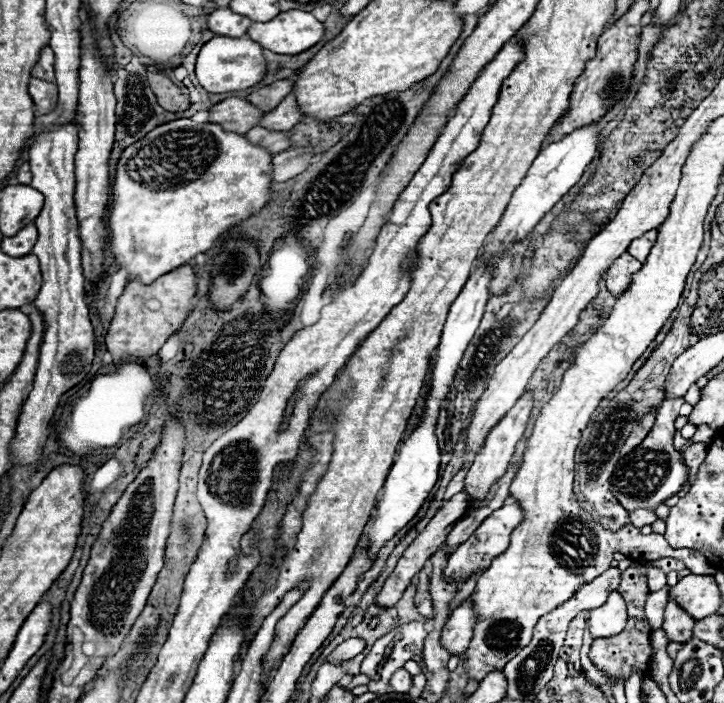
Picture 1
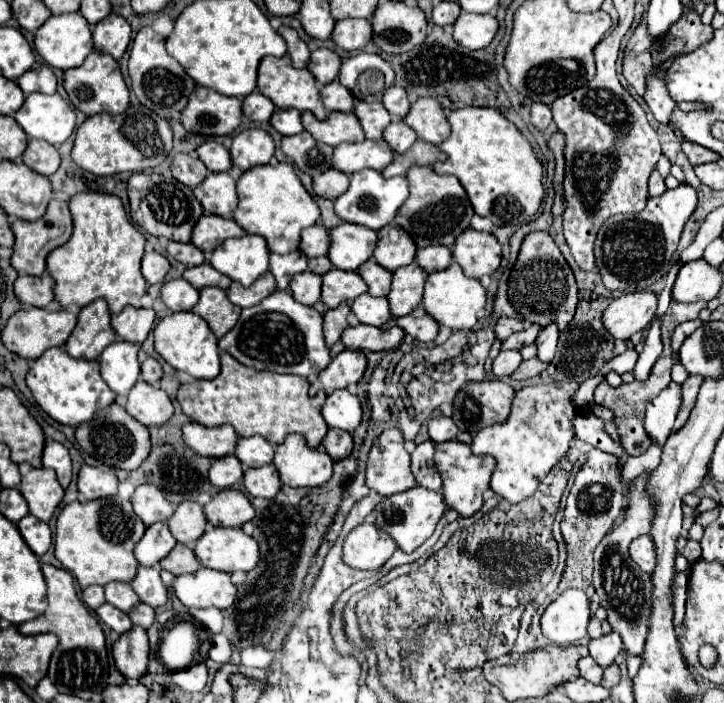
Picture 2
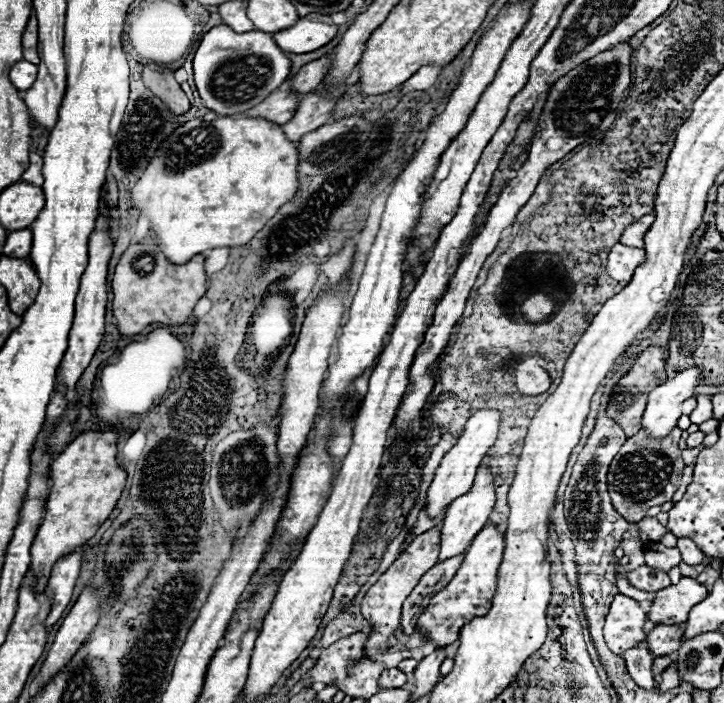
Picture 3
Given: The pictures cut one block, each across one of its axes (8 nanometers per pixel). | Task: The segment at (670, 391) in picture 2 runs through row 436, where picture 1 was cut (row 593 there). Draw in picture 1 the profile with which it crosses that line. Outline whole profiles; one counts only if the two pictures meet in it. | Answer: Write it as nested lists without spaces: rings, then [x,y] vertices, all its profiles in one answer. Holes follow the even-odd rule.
[[[670,586],[648,594],[644,612],[646,612],[646,620],[648,620],[652,630],[658,630],[662,626],[662,612],[664,612],[664,606],[668,602],[668,590],[670,590]]]

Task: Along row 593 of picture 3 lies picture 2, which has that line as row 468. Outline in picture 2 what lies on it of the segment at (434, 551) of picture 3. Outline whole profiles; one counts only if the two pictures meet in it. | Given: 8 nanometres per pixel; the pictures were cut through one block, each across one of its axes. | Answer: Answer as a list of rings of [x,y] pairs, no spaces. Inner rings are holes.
[[[398,428],[382,432],[378,444],[372,446],[368,454],[366,486],[382,496],[406,492],[416,486],[416,478],[410,470],[410,454],[404,448],[404,436]]]

